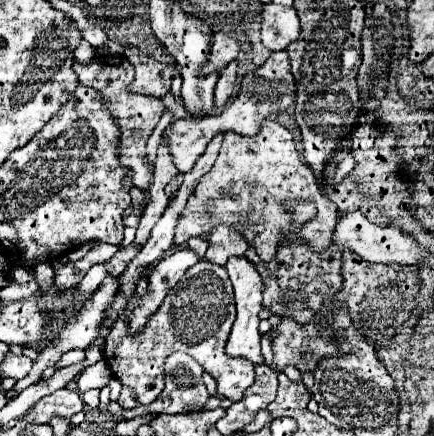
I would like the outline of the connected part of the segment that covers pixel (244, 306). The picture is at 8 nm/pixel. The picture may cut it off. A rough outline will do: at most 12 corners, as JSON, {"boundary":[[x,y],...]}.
{"boundary":[[231,256],[237,320],[227,354],[259,364],[263,280],[247,256]]}

